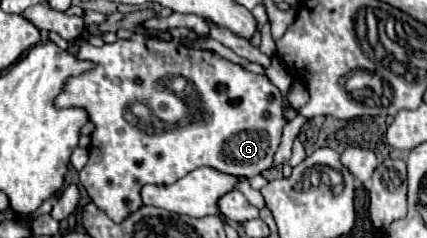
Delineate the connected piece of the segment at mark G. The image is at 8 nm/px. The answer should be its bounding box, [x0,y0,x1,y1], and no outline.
[56,28,286,222]

